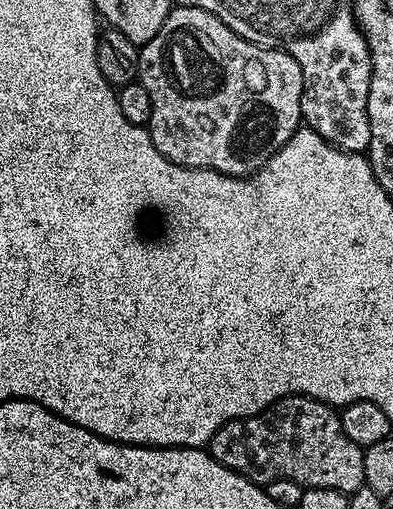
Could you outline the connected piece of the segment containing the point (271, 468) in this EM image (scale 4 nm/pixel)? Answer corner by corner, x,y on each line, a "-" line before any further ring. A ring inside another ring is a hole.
285,395
258,415
228,421
210,438
208,450
220,465
259,485
271,483
273,479
291,479
302,484
303,488
323,487
347,493
358,491
364,485
363,448
357,447
346,436
339,412
335,408
306,395

